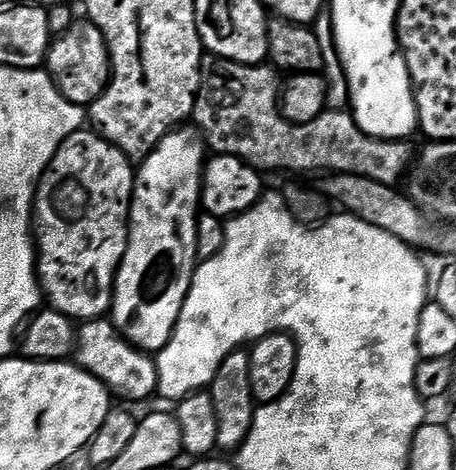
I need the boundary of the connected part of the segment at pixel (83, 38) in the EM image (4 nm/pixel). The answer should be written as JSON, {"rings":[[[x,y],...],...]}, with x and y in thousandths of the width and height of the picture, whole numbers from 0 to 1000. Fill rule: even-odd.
{"rings":[[[193,40],[162,43],[160,55],[145,70],[132,72],[107,98],[103,123],[103,153],[107,166],[121,177],[121,185],[156,219],[193,228],[208,211],[217,211],[239,183],[243,162],[243,132],[239,126],[239,102],[230,89],[230,77],[217,66],[217,57]]]}

